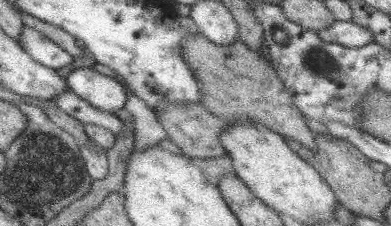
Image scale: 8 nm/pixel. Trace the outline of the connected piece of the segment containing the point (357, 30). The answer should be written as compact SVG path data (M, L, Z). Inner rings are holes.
M335 20L325 29L314 30L315 35L324 42L334 42L345 47L359 47L372 42L369 30L360 27L351 21Z

